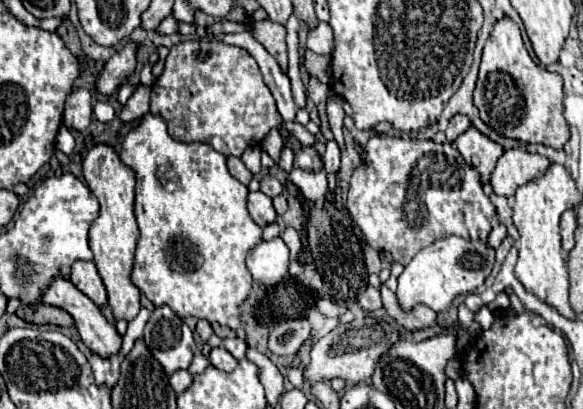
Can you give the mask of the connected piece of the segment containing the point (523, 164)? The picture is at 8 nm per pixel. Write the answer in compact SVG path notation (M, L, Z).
M521 147L507 149L499 161L495 171L491 173L491 185L497 195L511 197L515 189L525 185L531 179L541 177L549 167L549 159L537 153L529 153Z

